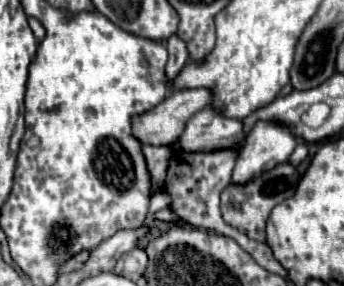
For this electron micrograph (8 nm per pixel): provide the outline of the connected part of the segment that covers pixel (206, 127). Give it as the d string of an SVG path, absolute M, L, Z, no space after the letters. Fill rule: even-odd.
M206 107L186 123L178 143L184 151L214 151L228 147L242 149L244 131L238 119L222 117L214 109Z

